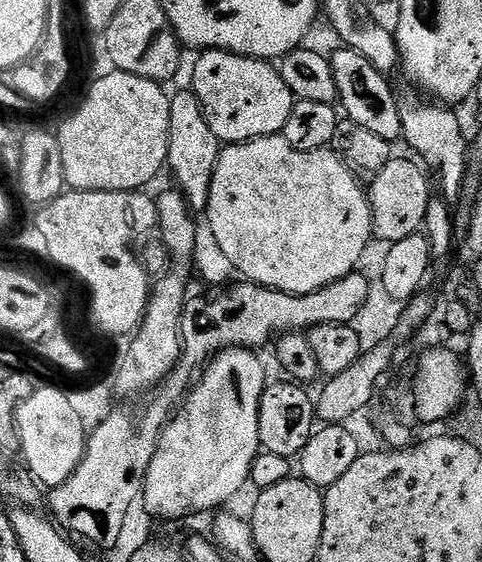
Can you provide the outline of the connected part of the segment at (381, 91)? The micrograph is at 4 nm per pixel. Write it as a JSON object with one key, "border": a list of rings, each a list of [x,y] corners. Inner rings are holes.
{"border":[[[342,47],[331,60],[339,105],[344,116],[348,120],[359,123],[359,127],[363,127],[366,131],[379,135],[379,139],[387,139],[391,143],[400,142],[403,109],[402,106],[397,106],[397,97],[389,86],[390,78],[384,72],[377,70],[369,59],[355,49]]]}

